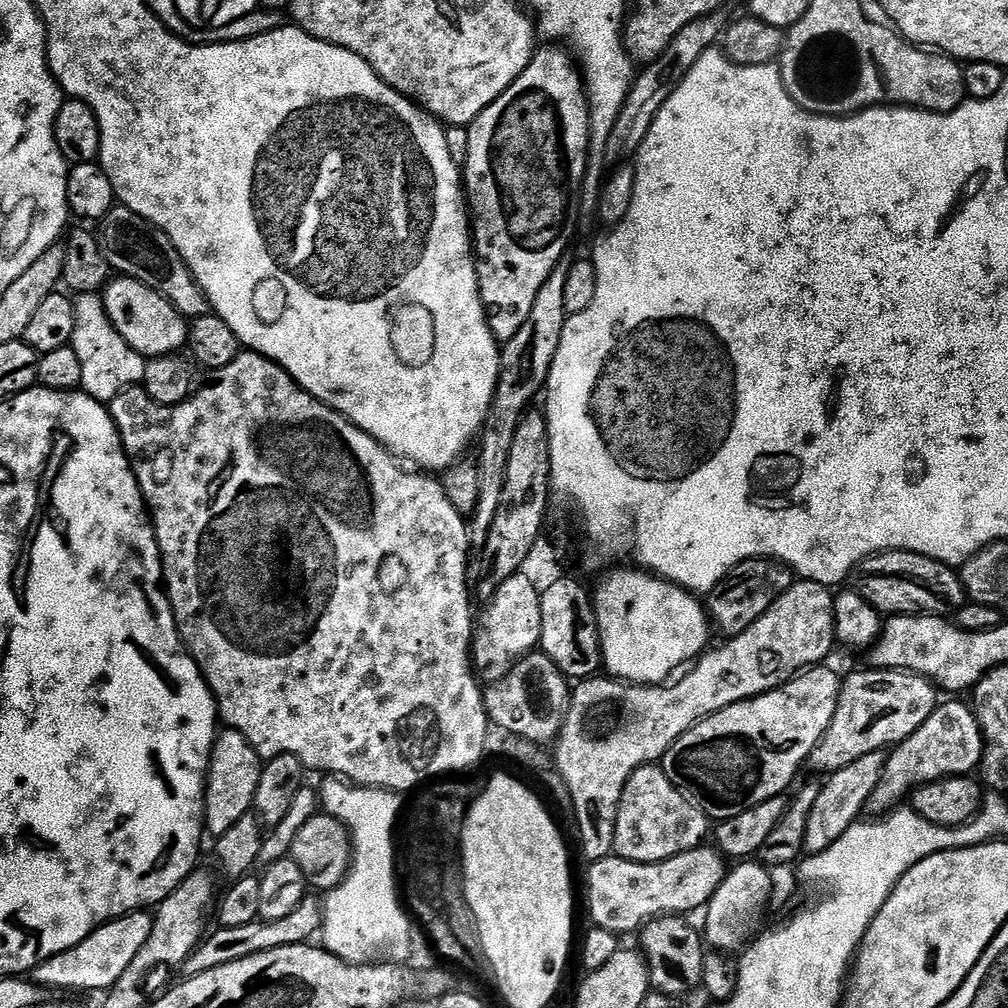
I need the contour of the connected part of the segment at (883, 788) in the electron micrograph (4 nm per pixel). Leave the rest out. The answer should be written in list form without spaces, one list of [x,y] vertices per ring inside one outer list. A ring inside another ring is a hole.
[[[944,712],[944,716],[936,716],[936,720],[932,720],[932,724],[928,724],[928,728],[920,726],[907,740],[907,748],[908,760],[904,755],[898,753],[900,752],[898,750],[893,751],[896,753],[893,754],[892,752],[887,757],[882,777],[871,795],[870,802],[872,806],[884,808],[880,810],[891,809],[900,802],[898,800],[904,794],[906,796],[913,789],[915,784],[943,779],[948,775],[967,775],[975,771],[981,763],[983,752],[983,736],[980,729],[980,721],[976,719],[974,712],[968,716],[956,716],[956,712]]]

